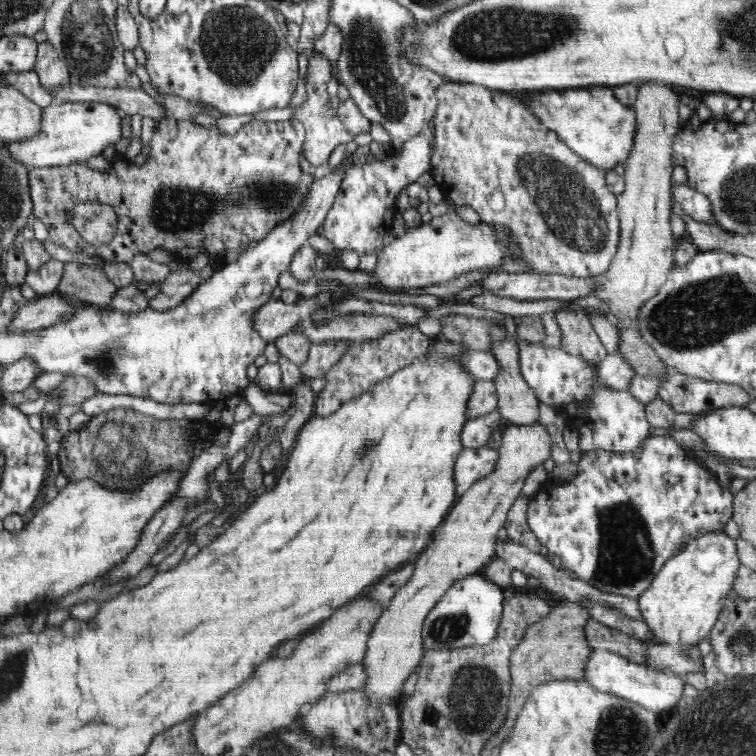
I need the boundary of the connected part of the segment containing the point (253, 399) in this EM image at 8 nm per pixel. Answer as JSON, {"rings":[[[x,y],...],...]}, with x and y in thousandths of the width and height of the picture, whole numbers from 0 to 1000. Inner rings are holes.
{"rings":[[[337,505],[328,509],[319,522],[324,524],[335,545],[340,549],[369,552],[384,537],[384,525],[366,520],[352,520],[352,516],[345,515]]]}

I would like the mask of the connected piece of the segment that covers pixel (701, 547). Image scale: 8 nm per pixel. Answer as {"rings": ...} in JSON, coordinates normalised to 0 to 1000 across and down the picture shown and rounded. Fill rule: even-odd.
{"rings":[[[958,702],[935,705],[911,716],[896,735],[876,749],[860,775],[841,791],[848,820],[865,843],[852,851],[856,857],[853,880],[857,884],[903,896],[922,886],[907,862],[939,840],[959,803],[960,790],[970,778],[979,749],[974,714],[966,713]]]}

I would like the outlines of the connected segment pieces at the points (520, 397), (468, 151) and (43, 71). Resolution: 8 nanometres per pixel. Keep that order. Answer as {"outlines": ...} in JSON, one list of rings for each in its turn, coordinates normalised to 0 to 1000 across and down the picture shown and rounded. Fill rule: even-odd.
{"outlines":[[[[667,446],[665,448],[655,450],[649,455],[649,467],[655,471],[655,478],[659,480],[659,495],[652,500],[652,507],[657,521],[657,542],[663,552],[672,561],[677,562],[700,562],[706,557],[713,557],[714,546],[712,534],[714,530],[709,526],[709,520],[696,507],[690,491],[688,491],[688,464],[685,464],[685,451],[679,446]]],[[[590,107],[577,119],[577,130],[569,221],[595,267],[624,272],[648,299],[671,299],[673,323],[687,323],[687,343],[708,361],[775,368],[802,360],[817,328],[819,288],[815,258],[804,249],[800,228],[751,196],[688,136],[685,126]]],[[[63,53],[52,58],[49,71],[50,77],[45,94],[50,97],[58,118],[69,122],[77,114],[93,111],[90,86],[83,78],[79,78],[77,69],[73,67],[71,61]]]]}

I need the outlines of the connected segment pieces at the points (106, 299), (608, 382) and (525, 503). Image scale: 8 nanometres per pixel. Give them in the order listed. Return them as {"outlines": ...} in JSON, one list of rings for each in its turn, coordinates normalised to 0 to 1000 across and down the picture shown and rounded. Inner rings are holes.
{"outlines":[[[[86,347],[74,388],[87,394],[144,407],[153,394],[156,380],[146,373],[135,356],[102,347]]],[[[816,467],[803,468],[787,484],[790,492],[790,503],[812,516],[823,516],[829,513],[832,505],[841,497],[837,487],[832,483],[824,471]]],[[[688,653],[671,679],[671,689],[667,696],[672,704],[672,713],[681,720],[688,720],[701,729],[712,731],[716,718],[700,698],[697,680],[702,659]]]]}

